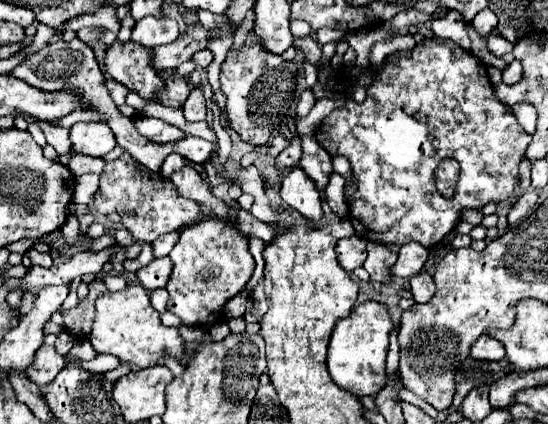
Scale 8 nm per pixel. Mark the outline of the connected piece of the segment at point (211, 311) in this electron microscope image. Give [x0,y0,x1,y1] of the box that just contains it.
[165,216,255,326]

